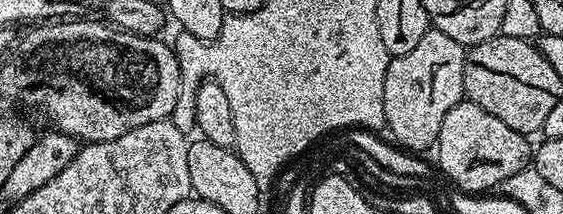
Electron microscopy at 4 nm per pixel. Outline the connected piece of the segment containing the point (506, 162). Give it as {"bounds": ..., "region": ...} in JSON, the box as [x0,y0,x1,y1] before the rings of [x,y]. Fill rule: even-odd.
{"bounds":[436,99,532,195],"region":[[[463,99],[444,115],[444,123],[440,123],[436,142],[438,165],[443,175],[461,192],[482,195],[497,190],[508,175],[516,175],[516,171],[531,164],[532,145],[526,141],[529,141],[527,134],[512,131],[512,127],[496,119],[496,115],[488,115],[484,107]]]}

